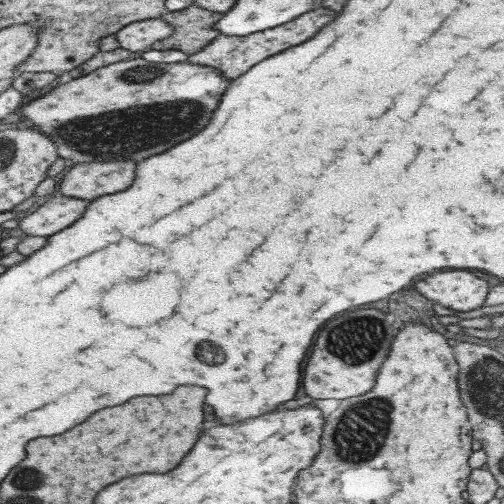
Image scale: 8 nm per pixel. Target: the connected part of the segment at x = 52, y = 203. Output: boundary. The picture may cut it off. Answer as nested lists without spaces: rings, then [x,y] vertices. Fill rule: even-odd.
[[[54,194],[35,211],[20,215],[18,227],[28,236],[47,236],[55,234],[77,220],[89,201]]]

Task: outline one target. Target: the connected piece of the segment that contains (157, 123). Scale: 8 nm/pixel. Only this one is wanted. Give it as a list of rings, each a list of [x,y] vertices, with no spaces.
[[[135,57],[123,61],[118,61],[105,66],[93,69],[93,71],[82,75],[77,78],[73,78],[64,84],[57,85],[50,92],[31,100],[25,106],[20,105],[20,108],[15,112],[15,114],[21,116],[21,120],[28,120],[31,123],[31,128],[35,128],[38,132],[42,132],[48,138],[50,137],[50,142],[56,147],[57,156],[63,158],[64,160],[72,160],[75,164],[85,164],[85,163],[98,163],[111,160],[123,160],[131,158],[133,162],[139,162],[147,156],[153,156],[153,154],[159,154],[159,152],[165,152],[167,148],[187,140],[189,136],[197,134],[209,120],[213,117],[214,111],[219,105],[219,100],[221,94],[227,86],[229,86],[229,79],[221,73],[221,70],[213,68],[209,65],[199,65],[187,63],[183,60],[178,63],[152,63],[145,61],[141,57]]]

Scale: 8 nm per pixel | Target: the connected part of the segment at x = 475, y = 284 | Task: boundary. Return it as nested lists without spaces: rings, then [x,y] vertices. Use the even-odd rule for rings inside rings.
[[[467,269],[435,270],[415,282],[415,290],[426,299],[455,312],[479,308],[490,285]]]

